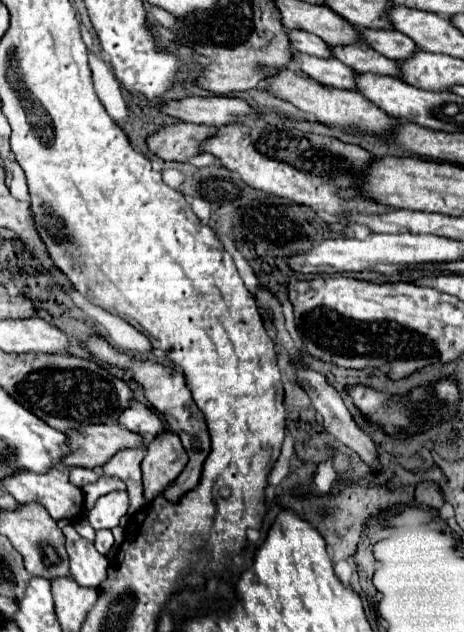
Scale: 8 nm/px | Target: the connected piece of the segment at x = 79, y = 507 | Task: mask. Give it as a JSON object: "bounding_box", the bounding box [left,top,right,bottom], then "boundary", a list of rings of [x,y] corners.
{"bounding_box":[3,466,85,522],"boundary":[[[63,466],[51,468],[47,474],[33,474],[33,472],[19,472],[17,476],[11,476],[3,482],[5,490],[19,502],[19,504],[29,504],[29,502],[39,502],[53,520],[69,520],[77,522],[83,518],[85,512],[85,502],[83,502],[83,492],[69,482],[69,470]]]}

